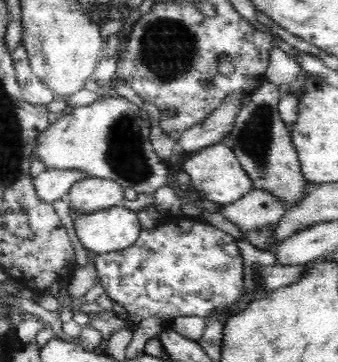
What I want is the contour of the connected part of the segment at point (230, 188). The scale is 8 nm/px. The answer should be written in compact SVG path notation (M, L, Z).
M223 143L190 154L190 158L184 161L180 170L190 175L191 185L198 192L201 200L208 199L220 205L235 202L253 189L247 171L244 171L232 149Z

